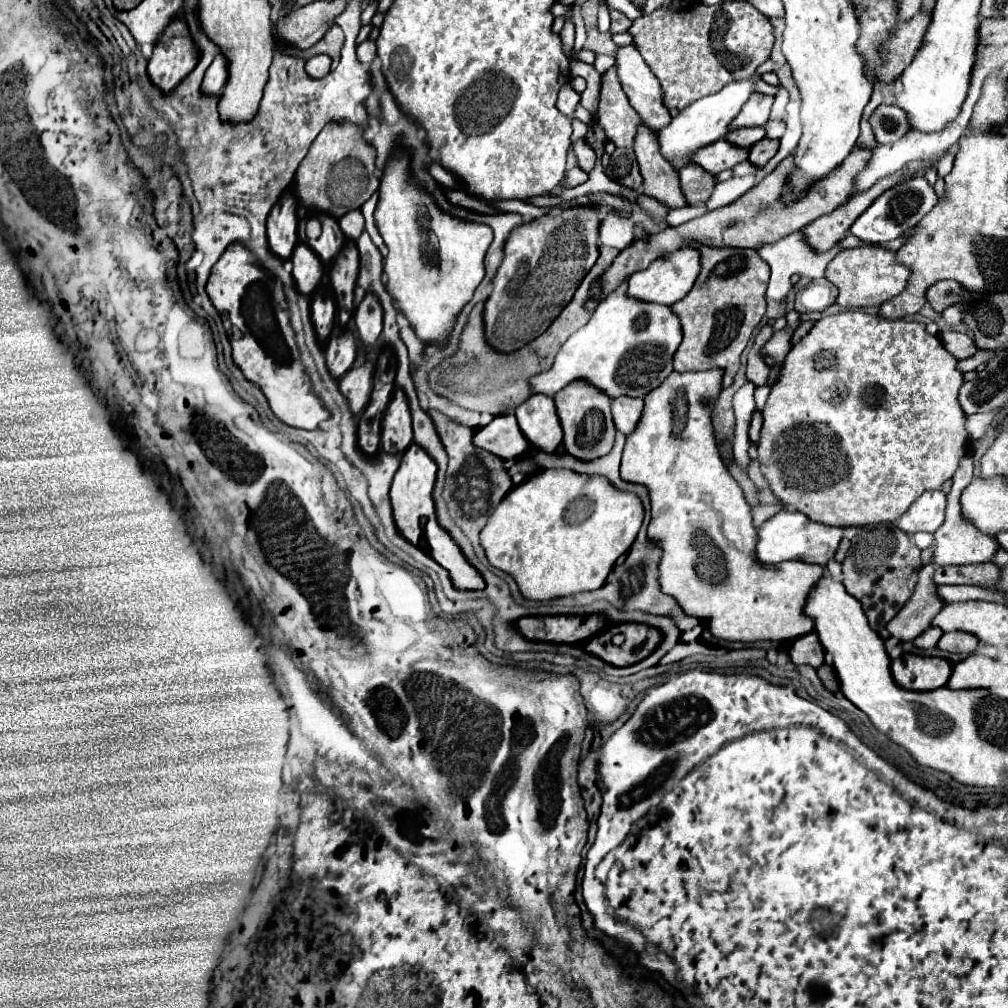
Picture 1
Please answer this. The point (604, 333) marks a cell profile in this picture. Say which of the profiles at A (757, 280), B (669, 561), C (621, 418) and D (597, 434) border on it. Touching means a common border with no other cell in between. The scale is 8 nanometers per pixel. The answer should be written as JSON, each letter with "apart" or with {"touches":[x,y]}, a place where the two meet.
{"A":{"touches":[681,335]},"B":{"touches":[660,384]},"C":{"touches":[627,396]},"D":{"touches":[588,384]}}

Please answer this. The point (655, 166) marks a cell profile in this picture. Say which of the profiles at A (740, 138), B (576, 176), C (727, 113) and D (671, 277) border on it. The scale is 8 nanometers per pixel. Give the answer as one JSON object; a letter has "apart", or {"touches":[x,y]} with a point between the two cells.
{"A":"apart","B":"apart","C":{"touches":[662,154]},"D":"apart"}

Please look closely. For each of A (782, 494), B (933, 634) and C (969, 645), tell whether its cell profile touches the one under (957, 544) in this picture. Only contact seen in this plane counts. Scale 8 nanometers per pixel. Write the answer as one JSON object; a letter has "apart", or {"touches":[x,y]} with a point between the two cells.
{"A":{"touches":[959,464]},"B":"apart","C":"apart"}

